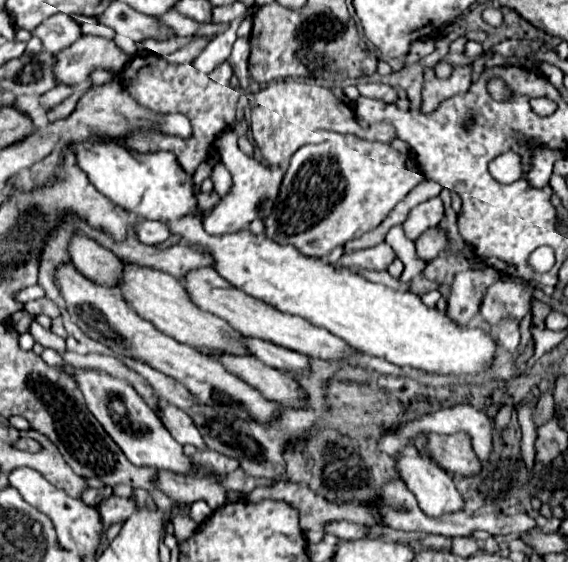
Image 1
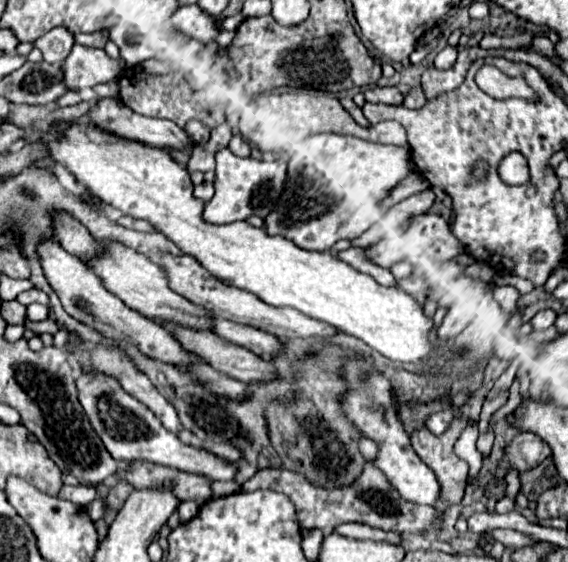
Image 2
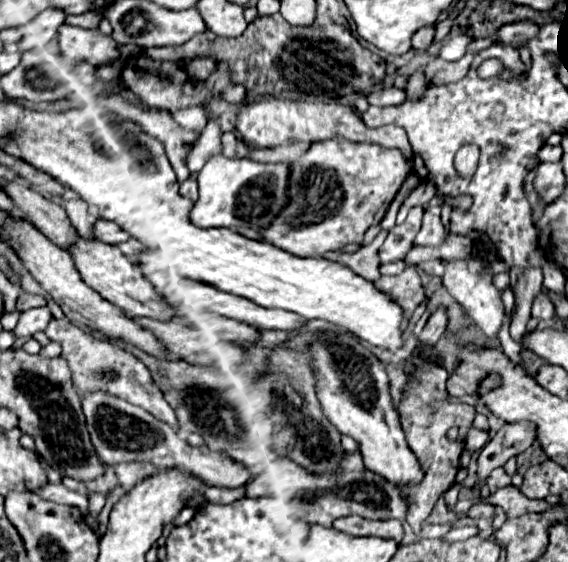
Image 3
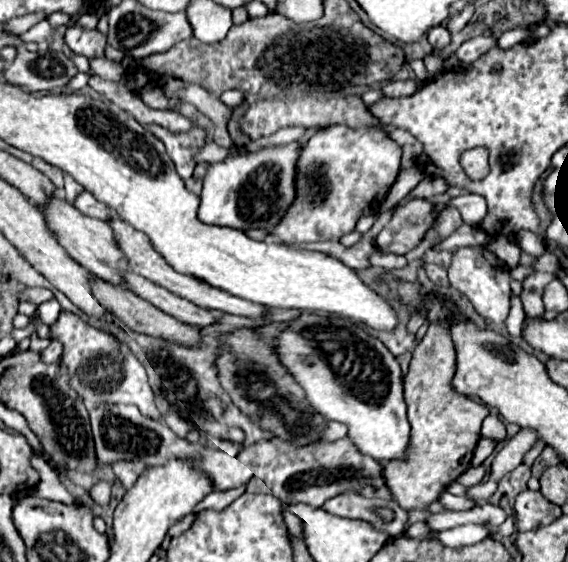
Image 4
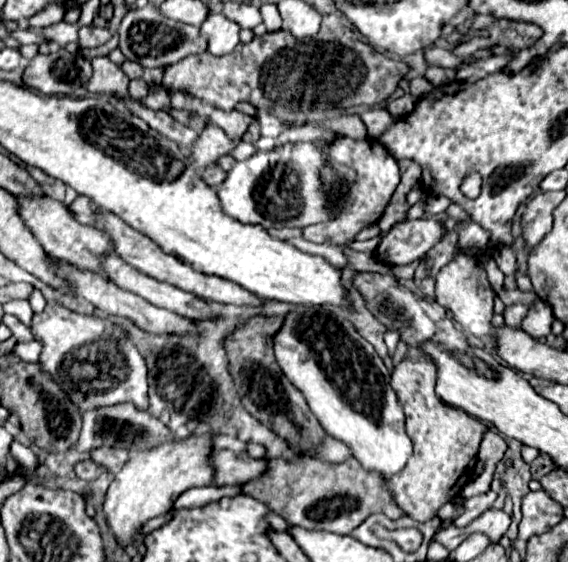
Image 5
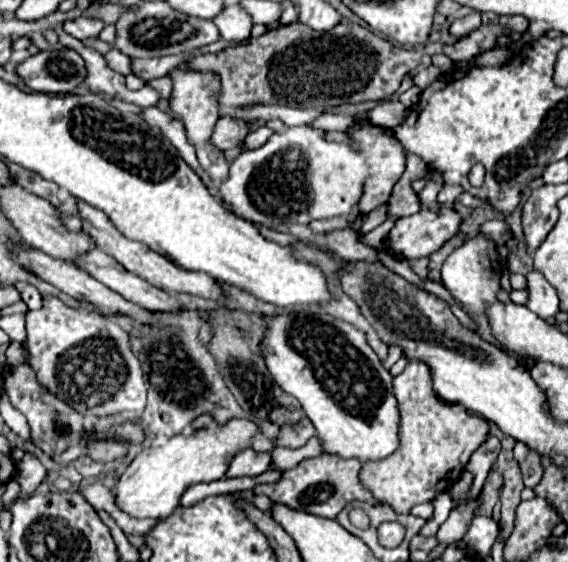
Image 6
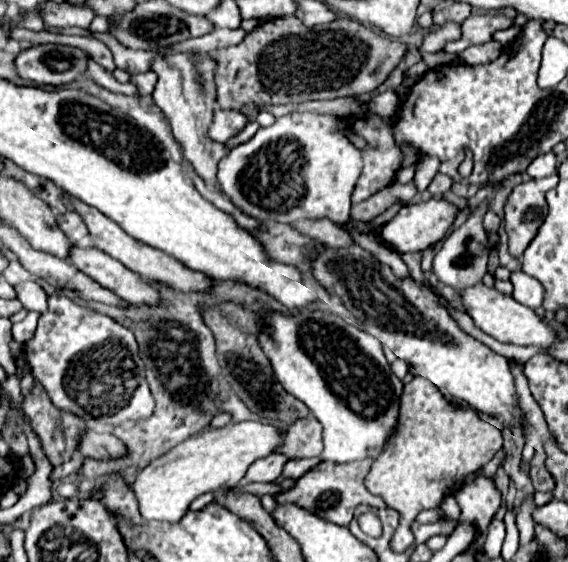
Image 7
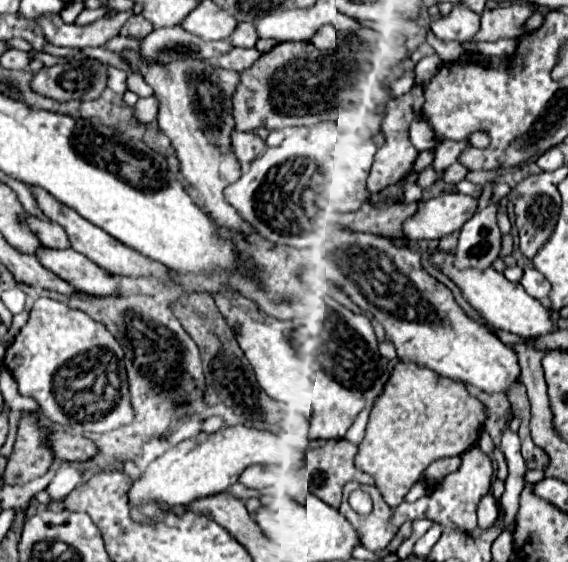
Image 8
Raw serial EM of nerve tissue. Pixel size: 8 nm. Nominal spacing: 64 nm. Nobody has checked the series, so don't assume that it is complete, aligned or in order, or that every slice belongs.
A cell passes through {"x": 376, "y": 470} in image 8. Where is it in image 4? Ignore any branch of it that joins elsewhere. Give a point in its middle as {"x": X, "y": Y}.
{"x": 446, "y": 425}

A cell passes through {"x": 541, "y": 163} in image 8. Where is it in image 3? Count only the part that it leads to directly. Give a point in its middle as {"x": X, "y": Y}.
{"x": 549, "y": 153}

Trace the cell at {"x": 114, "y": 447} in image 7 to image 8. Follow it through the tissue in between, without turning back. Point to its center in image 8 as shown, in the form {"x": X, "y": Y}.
{"x": 69, "y": 447}

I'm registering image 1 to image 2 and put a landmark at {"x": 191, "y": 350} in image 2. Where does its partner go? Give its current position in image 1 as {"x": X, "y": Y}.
{"x": 202, "y": 359}

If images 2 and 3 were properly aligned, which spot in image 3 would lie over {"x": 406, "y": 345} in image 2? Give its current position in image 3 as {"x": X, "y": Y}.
{"x": 398, "y": 340}

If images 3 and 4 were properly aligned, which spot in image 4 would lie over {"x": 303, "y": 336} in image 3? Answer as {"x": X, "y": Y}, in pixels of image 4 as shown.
{"x": 295, "y": 330}

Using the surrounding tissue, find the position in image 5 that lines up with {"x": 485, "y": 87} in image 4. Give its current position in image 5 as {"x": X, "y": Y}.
{"x": 486, "y": 106}

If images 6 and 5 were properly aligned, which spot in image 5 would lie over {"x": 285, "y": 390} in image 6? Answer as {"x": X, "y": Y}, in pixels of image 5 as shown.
{"x": 287, "y": 381}

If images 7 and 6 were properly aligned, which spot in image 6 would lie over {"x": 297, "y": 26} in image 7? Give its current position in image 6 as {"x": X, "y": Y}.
{"x": 308, "y": 33}

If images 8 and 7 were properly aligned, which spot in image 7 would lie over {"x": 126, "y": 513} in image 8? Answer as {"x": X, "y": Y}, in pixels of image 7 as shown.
{"x": 139, "y": 505}

